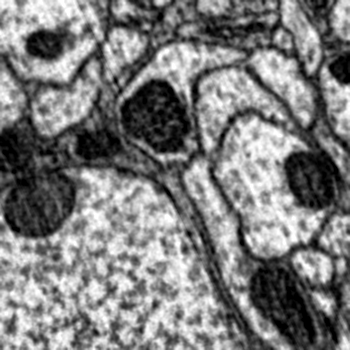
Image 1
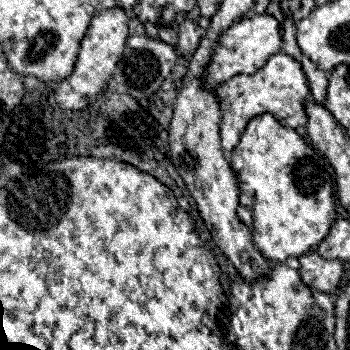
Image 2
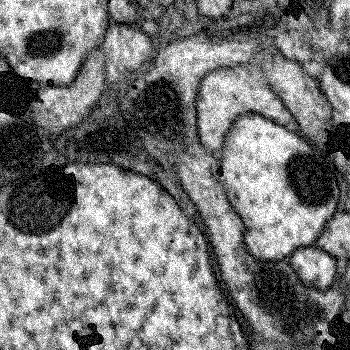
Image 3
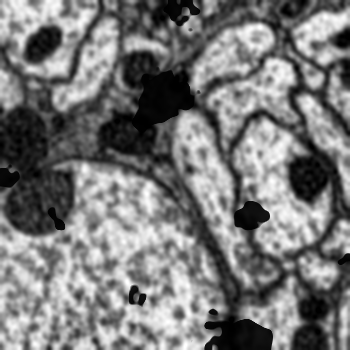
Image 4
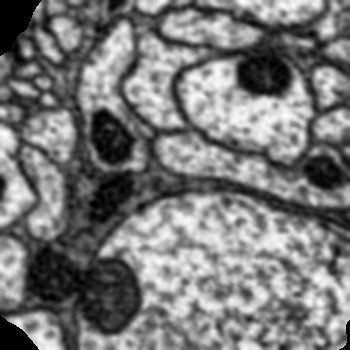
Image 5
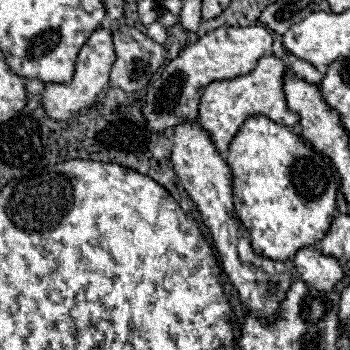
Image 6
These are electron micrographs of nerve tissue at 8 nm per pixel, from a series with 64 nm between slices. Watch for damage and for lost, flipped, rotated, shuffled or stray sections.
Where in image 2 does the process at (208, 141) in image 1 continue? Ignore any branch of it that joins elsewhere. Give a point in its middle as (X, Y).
(281, 88)

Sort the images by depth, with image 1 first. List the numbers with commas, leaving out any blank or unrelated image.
1, 3, 5, 6, 4, 2

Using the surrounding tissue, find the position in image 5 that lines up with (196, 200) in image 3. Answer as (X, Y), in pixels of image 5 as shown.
(208, 175)

